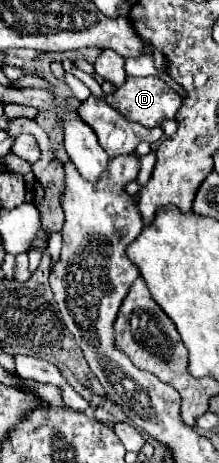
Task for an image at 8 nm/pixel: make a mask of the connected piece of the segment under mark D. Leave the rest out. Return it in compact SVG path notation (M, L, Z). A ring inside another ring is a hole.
M128 76L108 104L142 126L160 126L164 120L176 116L182 106L182 96L156 76Z

